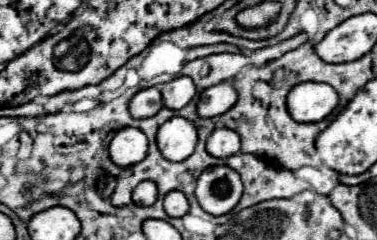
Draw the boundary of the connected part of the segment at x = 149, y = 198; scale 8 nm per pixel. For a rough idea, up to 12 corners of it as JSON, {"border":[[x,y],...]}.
{"border":[[141,181],[133,189],[133,201],[141,207],[153,205],[157,187]]}

